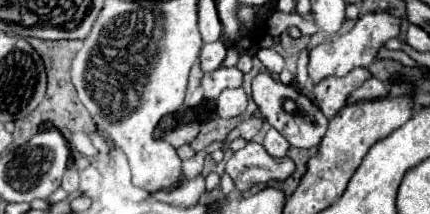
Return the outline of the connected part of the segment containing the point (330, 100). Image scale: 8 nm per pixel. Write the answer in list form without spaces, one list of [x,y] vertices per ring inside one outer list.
[[[355,68],[347,76],[341,76],[341,78],[329,76],[329,78],[321,80],[319,84],[315,84],[313,98],[319,104],[321,112],[327,118],[335,116],[335,112],[339,112],[339,108],[345,106],[349,94],[355,88],[359,88],[363,84],[363,80],[367,80],[367,76],[371,76],[367,68]]]

